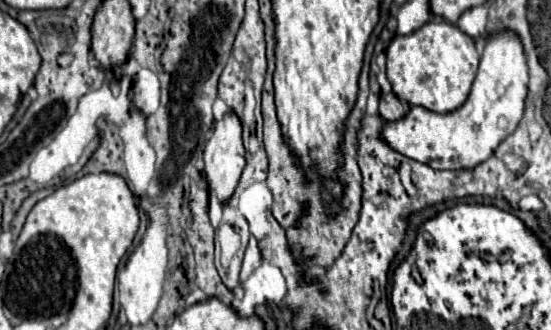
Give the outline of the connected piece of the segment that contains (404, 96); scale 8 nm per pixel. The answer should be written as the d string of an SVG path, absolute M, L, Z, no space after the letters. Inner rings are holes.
M427 22L409 36L395 36L385 50L387 80L401 102L433 112L451 112L465 102L477 74L475 42L451 22Z

